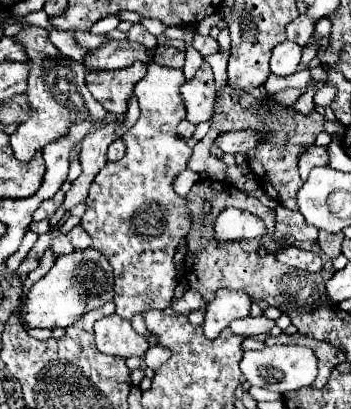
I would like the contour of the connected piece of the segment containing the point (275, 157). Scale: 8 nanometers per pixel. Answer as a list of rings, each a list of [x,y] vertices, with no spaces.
[[[223,85],[217,91],[215,103],[217,105],[215,105],[215,113],[211,117],[211,127],[217,131],[223,131],[223,127],[249,129],[251,125],[265,125],[265,131],[271,133],[271,137],[267,137],[267,141],[259,143],[249,153],[249,159],[259,161],[259,169],[255,173],[259,173],[259,181],[261,181],[263,189],[269,193],[269,197],[273,197],[277,203],[281,203],[289,209],[297,209],[295,195],[303,185],[303,181],[297,173],[297,159],[303,153],[305,145],[313,145],[315,137],[323,131],[325,117],[321,117],[315,111],[309,115],[301,115],[301,113],[293,111],[291,107],[277,103],[275,97],[265,91],[263,85],[259,89],[231,89],[231,85]]]

